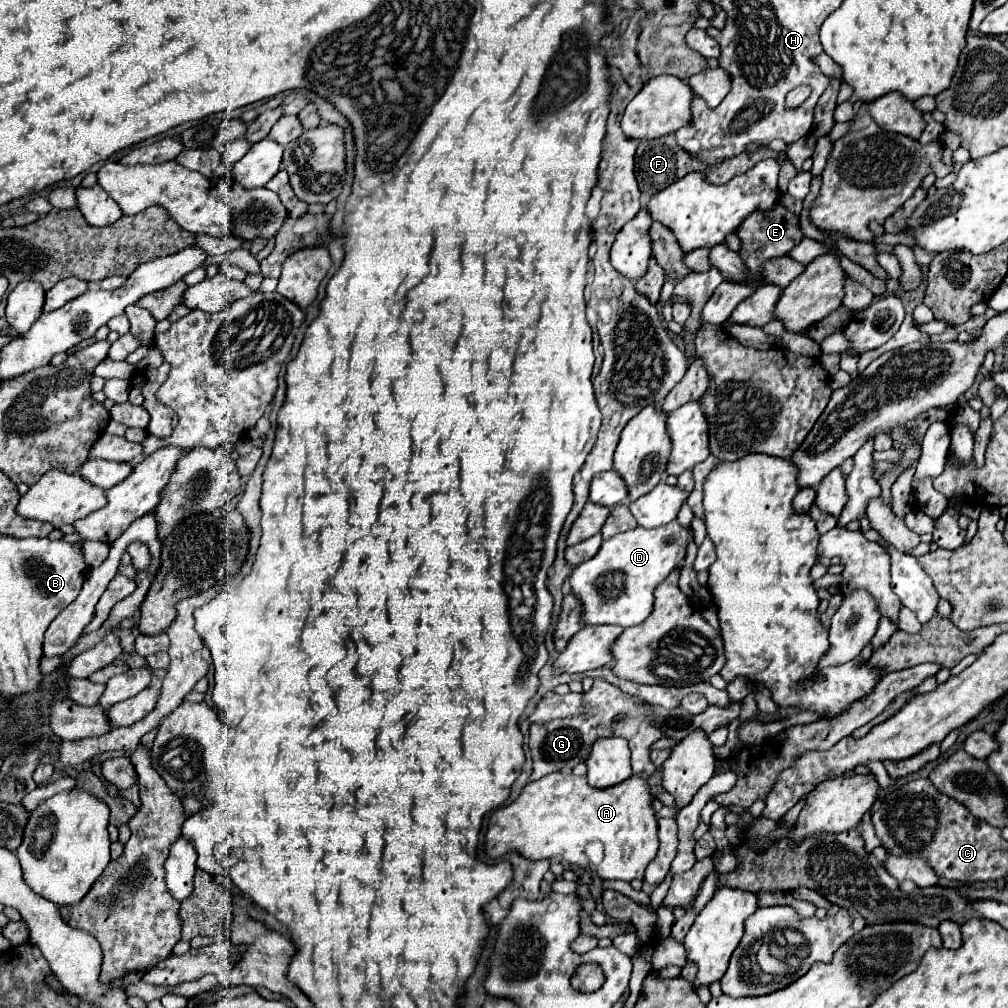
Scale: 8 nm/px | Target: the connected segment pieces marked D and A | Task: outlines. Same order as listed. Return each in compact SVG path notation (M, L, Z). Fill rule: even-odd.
M677 520L669 522L667 526L653 528L653 530L637 526L629 532L621 532L605 540L601 550L591 560L575 566L571 574L571 590L583 602L585 622L587 624L617 624L623 628L641 624L653 610L653 590L679 566L679 562L687 554L687 546L691 540L693 540L693 530L681 526Z
M549 774L541 780L529 782L519 798L507 806L501 806L491 816L491 824L487 830L487 854L491 858L503 856L507 850L517 850L529 860L553 860L559 858L563 862L581 866L593 872L602 880L625 880L631 882L635 878L643 880L643 872L647 864L655 858L659 848L657 838L657 818L651 806L653 802L651 786L647 778L633 774L625 784L617 784L613 788L593 788L587 784L585 776L575 774Z

